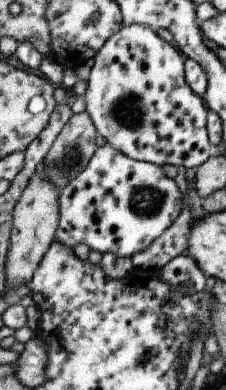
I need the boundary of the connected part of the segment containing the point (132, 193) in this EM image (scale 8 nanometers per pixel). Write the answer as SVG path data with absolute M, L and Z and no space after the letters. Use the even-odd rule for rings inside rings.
M106 143L96 149L86 168L60 190L55 240L68 250L86 244L96 252L131 258L170 228L186 203L174 178L166 176L161 166L134 160Z

